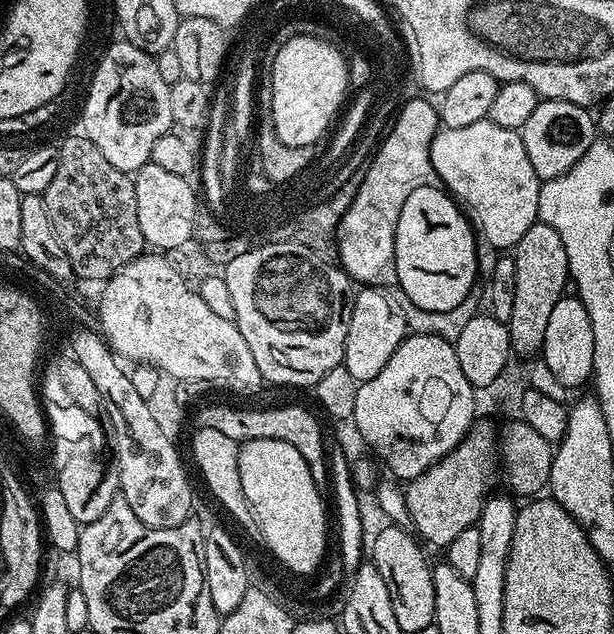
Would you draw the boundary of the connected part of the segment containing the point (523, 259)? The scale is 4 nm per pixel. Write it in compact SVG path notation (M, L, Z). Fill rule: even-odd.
M541 221L534 223L520 237L520 241L512 249L514 268L516 269L516 289L512 301L512 317L509 321L510 350L515 356L537 356L544 345L544 332L548 329L548 320L556 301L564 298L562 291L568 287L570 266L568 253L564 253L564 241L560 241L560 233L552 229L552 225Z

